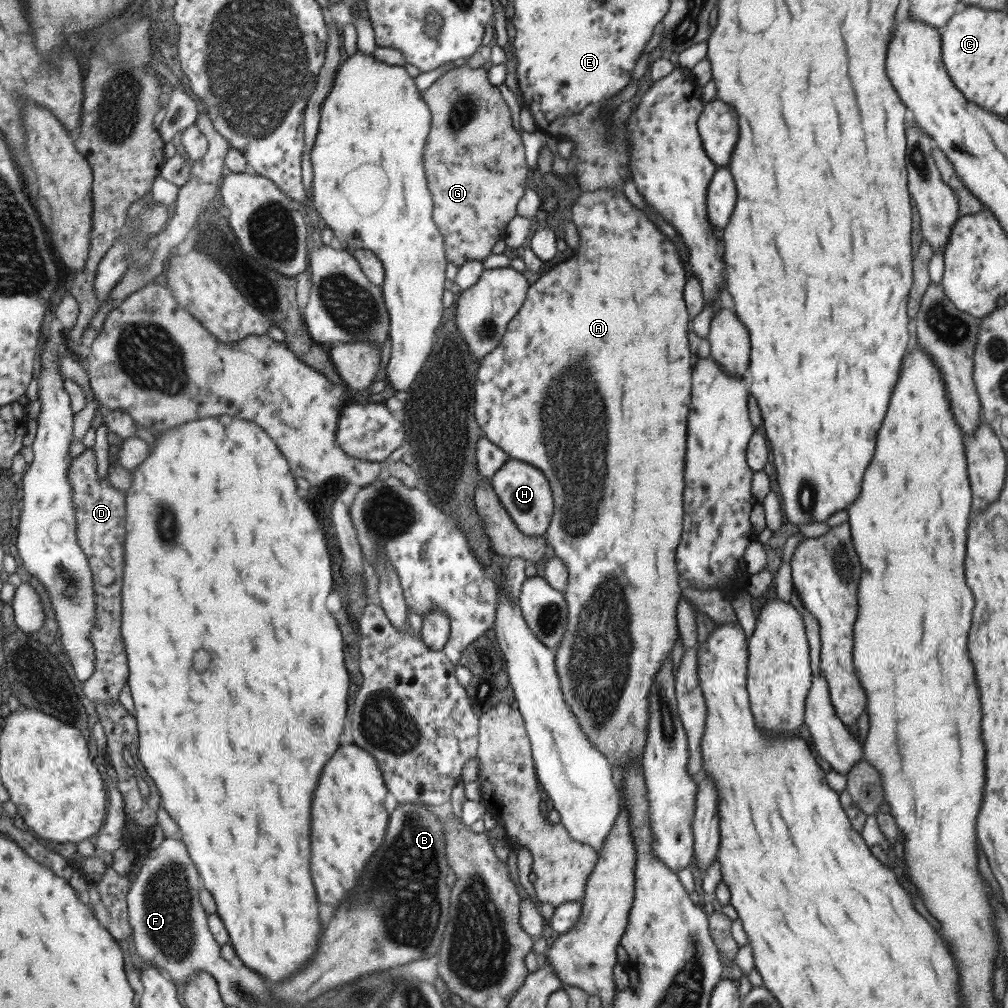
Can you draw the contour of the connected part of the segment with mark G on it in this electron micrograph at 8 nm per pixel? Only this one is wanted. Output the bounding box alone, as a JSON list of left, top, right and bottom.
[422,64,529,267]

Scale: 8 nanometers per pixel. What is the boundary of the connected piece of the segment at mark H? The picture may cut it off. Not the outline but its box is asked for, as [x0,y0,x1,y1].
[491,459,553,537]

